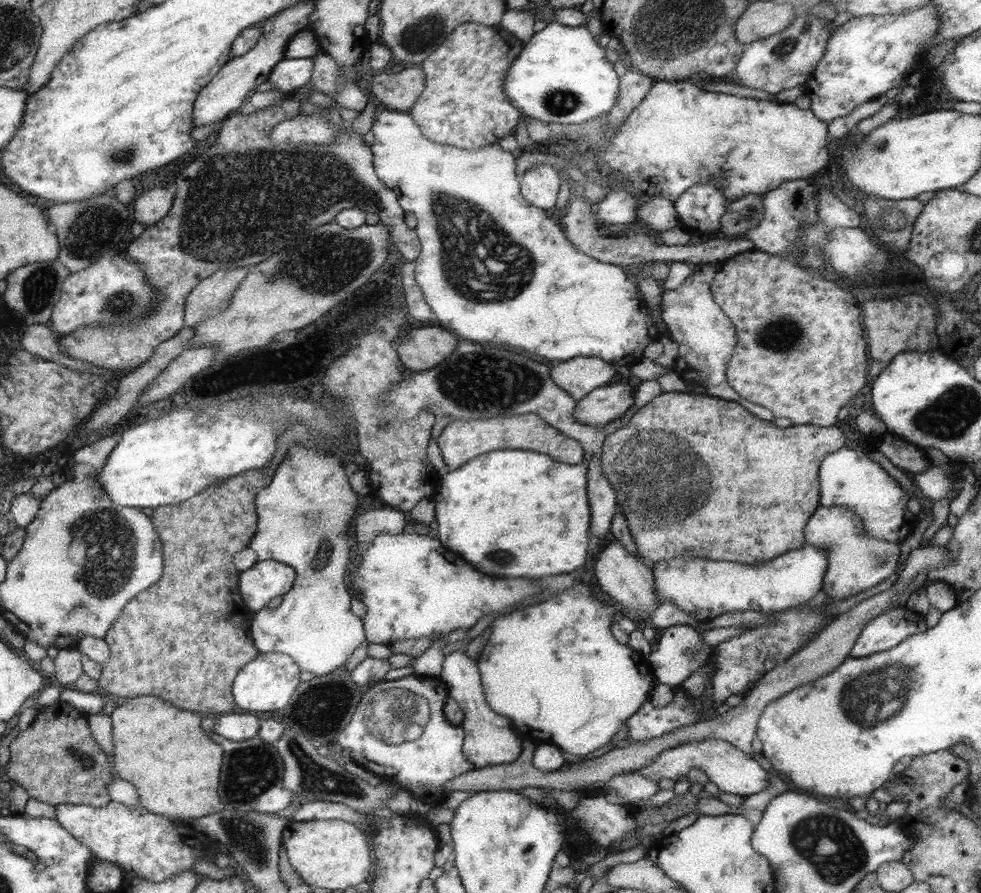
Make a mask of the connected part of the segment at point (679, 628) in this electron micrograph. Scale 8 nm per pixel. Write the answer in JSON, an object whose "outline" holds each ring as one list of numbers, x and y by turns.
{"outline":[[685,625,670,626,658,642,658,650,652,652,646,659,649,662,653,676,658,684,666,684,672,688,682,686,683,683,698,672,700,666,712,660,713,648,704,647,701,642,700,632]]}

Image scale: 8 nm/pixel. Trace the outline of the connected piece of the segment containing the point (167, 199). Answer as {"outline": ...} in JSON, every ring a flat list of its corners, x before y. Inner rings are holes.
{"outline":[[164,188,143,192,142,196,135,201,135,222,150,226,162,220,172,208,174,198,174,194,170,194]]}

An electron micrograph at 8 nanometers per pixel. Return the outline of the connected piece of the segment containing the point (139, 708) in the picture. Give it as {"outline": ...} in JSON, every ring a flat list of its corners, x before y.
{"outline":[[138,696,112,713,115,724,116,774,134,783,139,804,148,812,191,821,222,811,221,767,225,752,200,728,200,718,174,708,162,698]]}

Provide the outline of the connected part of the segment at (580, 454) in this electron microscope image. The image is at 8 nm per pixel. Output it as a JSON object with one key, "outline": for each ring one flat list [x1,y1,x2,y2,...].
{"outline":[[534,413,523,414,522,416,490,418,489,420,450,422,437,438,437,444,449,472,458,470,462,464,466,464,474,456,510,448,546,453,548,456,553,457,554,461,562,461,566,464,580,464,585,459,585,451,579,441,566,436,565,433,554,428,553,425,550,425,549,422,544,421]]}

